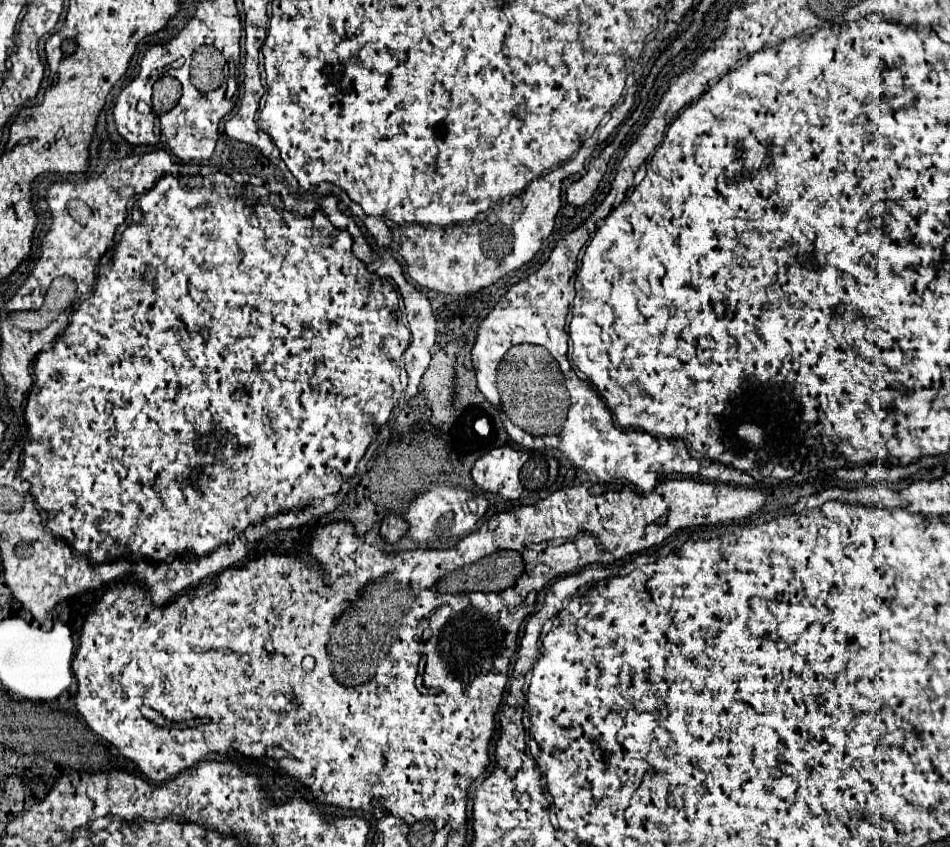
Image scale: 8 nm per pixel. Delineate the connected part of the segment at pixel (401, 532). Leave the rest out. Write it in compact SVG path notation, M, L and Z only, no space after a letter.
M389 514L383 518L383 524L381 524L381 538L387 542L387 544L395 544L399 538L403 538L407 532L407 524L403 522L403 516L399 514Z

